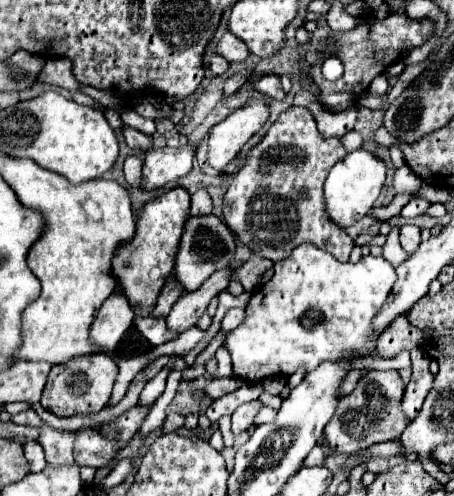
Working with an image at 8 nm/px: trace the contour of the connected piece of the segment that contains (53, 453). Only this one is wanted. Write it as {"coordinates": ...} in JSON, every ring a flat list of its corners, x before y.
{"coordinates":[[48,424,40,426,38,444,44,448,46,462,48,464,72,464,72,446,76,442,76,436,80,430,58,430]]}

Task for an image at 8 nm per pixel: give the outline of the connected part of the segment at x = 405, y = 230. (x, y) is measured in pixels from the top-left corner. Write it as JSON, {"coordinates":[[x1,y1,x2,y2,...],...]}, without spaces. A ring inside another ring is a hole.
{"coordinates":[[406,224,400,228,400,244,402,248,412,254,416,252,416,248,420,246,420,228,418,226,412,226,412,224]]}

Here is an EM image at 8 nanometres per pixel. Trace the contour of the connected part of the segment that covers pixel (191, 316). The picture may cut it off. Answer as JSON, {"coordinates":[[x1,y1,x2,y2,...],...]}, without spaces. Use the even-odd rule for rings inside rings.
{"coordinates":[[218,270,214,272,198,290,188,292,186,296,178,298,176,304,172,306,170,314,166,316,166,326,172,334,182,334,188,328,196,326,198,318,204,314,208,302,222,290,226,290,228,282,230,282,232,270]]}

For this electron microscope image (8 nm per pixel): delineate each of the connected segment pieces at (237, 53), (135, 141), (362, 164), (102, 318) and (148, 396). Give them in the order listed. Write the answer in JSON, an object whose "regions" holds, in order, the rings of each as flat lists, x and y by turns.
{"regions":[[[226,32,222,36,222,40,216,44,216,52,220,56,224,56,228,62,244,62,246,56,250,54,248,48,246,48,246,44,240,38,232,36,230,32]],[[122,126,122,132,124,132,124,140,130,148,136,148,136,150,152,150,152,138,138,132,136,128,130,128,130,126]],[[356,150,346,154,342,160,338,160,332,166,324,182,324,202,326,202,328,218,340,228,348,228,356,224,374,206,374,200,378,198,384,186,384,178,386,178,386,166,380,158,372,156,366,150]],[[110,294,98,310,96,320,92,322,90,342,96,348,114,352,124,332,130,328,132,318,134,312,128,308,128,300,124,300,124,294]],[[170,360,170,362,152,378,152,380,148,380,148,384,144,386,144,390,140,392,138,404,142,404,142,406,144,406,144,404,146,404,146,406,150,404,150,406,152,406,152,404,162,396,164,386,166,386,166,376,168,376,168,372,170,372,170,370,168,370,170,364,172,364,172,360]]]}

